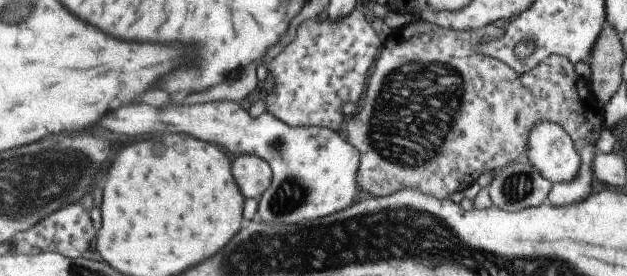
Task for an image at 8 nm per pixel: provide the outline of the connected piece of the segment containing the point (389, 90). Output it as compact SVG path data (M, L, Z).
M420 20L420 22L410 22L408 25L391 29L391 33L381 45L382 50L378 52L380 54L379 58L374 60L370 78L368 78L368 82L365 82L366 90L364 90L363 96L360 98L358 104L359 110L343 121L344 132L348 136L347 140L358 150L359 154L356 184L358 184L360 190L381 197L388 196L388 194L392 194L392 192L396 192L400 188L414 188L414 190L418 190L422 194L434 196L436 200L448 199L452 193L462 192L470 184L476 182L476 178L482 172L498 170L506 166L506 164L516 161L516 158L519 156L522 157L523 154L526 154L526 138L528 137L528 132L534 126L534 122L542 122L542 120L561 126L573 143L586 144L588 142L588 144L592 144L595 147L600 131L604 128L604 114L603 106L593 95L588 80L578 76L574 72L573 63L566 60L563 56L556 56L556 54L546 56L546 58L542 59L542 62L539 62L536 66L530 68L530 70L519 73L512 70L512 68L508 68L506 64L494 60L494 58L486 58L486 56L474 52L474 42L500 38L502 34L504 34L504 27L497 28L492 23L472 30L456 31L440 28L435 24Z

